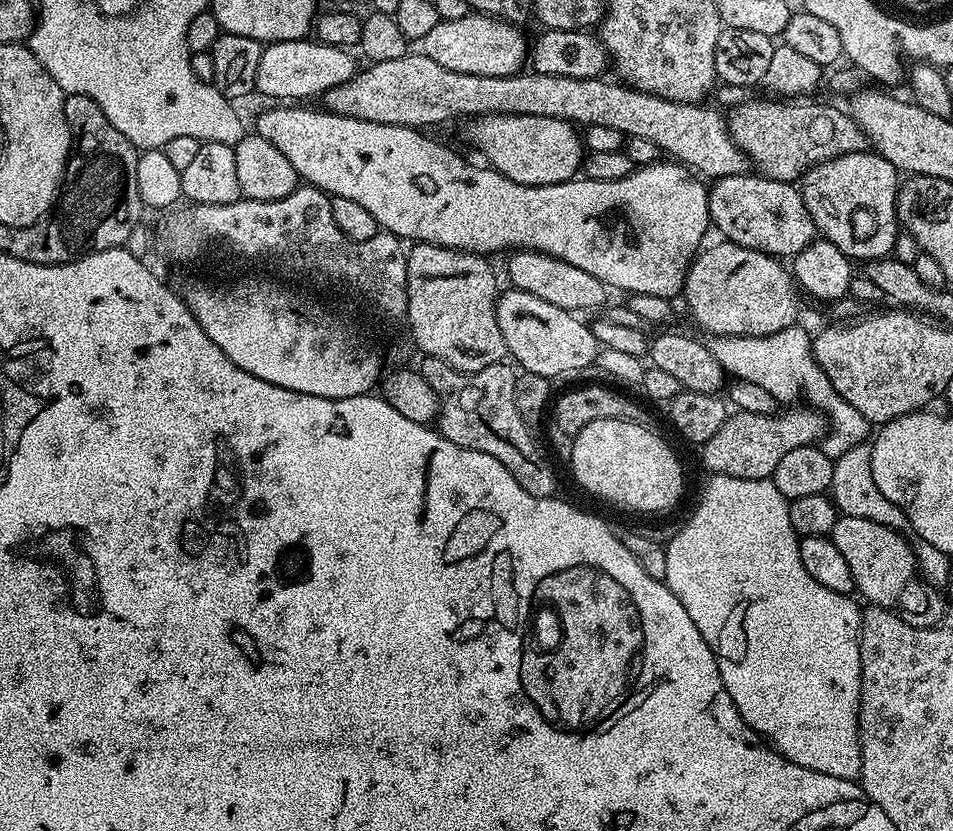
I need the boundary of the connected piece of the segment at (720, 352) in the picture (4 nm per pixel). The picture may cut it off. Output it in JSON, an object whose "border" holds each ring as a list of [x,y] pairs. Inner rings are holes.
{"border":[[[795,324],[777,334],[762,336],[711,336],[707,346],[727,375],[757,383],[774,396],[777,403],[805,404],[825,414],[829,429],[820,447],[828,457],[838,459],[850,448],[865,443],[872,432],[871,421],[838,394],[813,356],[813,337]]]}

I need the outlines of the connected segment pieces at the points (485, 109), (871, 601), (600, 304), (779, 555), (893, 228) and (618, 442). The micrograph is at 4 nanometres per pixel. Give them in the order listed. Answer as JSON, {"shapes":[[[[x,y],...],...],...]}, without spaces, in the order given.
{"shapes":[[[[423,54],[390,58],[390,62],[372,62],[367,66],[369,68],[361,67],[355,76],[324,93],[322,103],[327,111],[346,118],[358,118],[362,122],[378,122],[421,130],[428,130],[431,124],[456,120],[459,116],[475,118],[498,114],[534,114],[542,118],[566,120],[573,126],[611,126],[626,138],[646,138],[646,142],[654,142],[654,146],[658,146],[661,153],[668,155],[669,152],[673,161],[683,164],[685,168],[709,181],[720,180],[724,176],[743,176],[750,168],[747,154],[732,141],[727,119],[723,115],[719,116],[715,107],[704,108],[708,106],[703,103],[683,104],[658,98],[649,92],[630,88],[623,82],[611,84],[608,78],[562,78],[558,74],[538,74],[531,70],[521,70],[515,76],[458,74],[458,70],[446,70],[446,66],[438,66],[434,58]]],[[[840,514],[834,522],[830,538],[850,565],[850,574],[854,574],[856,583],[855,591],[861,592],[869,605],[891,609],[901,603],[906,586],[913,583],[918,572],[913,545],[905,533],[895,532],[869,519]]],[[[531,250],[513,251],[508,258],[507,283],[518,290],[526,290],[526,294],[538,294],[538,298],[545,302],[575,313],[579,313],[580,308],[600,310],[609,303],[610,292],[604,281],[594,278],[594,274],[586,274],[586,270],[578,270],[578,266],[570,266],[570,262],[562,262],[545,252]]],[[[729,476],[707,477],[708,485],[700,496],[700,505],[692,512],[692,517],[672,536],[672,541],[666,544],[666,574],[664,583],[686,606],[686,614],[698,626],[698,634],[706,638],[714,658],[718,662],[718,670],[722,682],[726,686],[726,694],[738,706],[738,714],[742,714],[745,722],[764,737],[771,747],[780,755],[798,766],[806,766],[806,770],[814,770],[818,774],[830,774],[834,778],[856,780],[860,775],[862,758],[860,757],[860,613],[861,605],[852,601],[851,595],[843,596],[834,590],[826,590],[814,578],[810,578],[806,566],[802,566],[800,553],[801,537],[797,536],[790,522],[789,501],[778,494],[778,486],[774,486],[771,478],[766,480],[751,480],[750,478],[730,478]]],[[[865,150],[854,154],[842,154],[833,160],[814,165],[804,173],[798,181],[800,197],[806,202],[806,210],[810,210],[810,218],[814,218],[817,233],[823,239],[834,242],[842,254],[846,254],[853,262],[880,260],[883,256],[893,255],[898,235],[896,219],[896,194],[902,183],[896,168],[886,162],[875,150]]],[[[599,420],[590,422],[590,426],[582,426],[582,430],[577,436],[571,437],[572,444],[572,472],[576,475],[576,480],[588,492],[593,492],[596,496],[601,496],[604,500],[613,500],[616,504],[625,504],[628,508],[633,508],[636,512],[664,512],[667,508],[672,508],[680,500],[680,495],[684,492],[684,468],[680,465],[680,460],[676,457],[676,452],[659,436],[656,432],[651,432],[651,427],[643,424],[635,424],[629,420]]]]}

